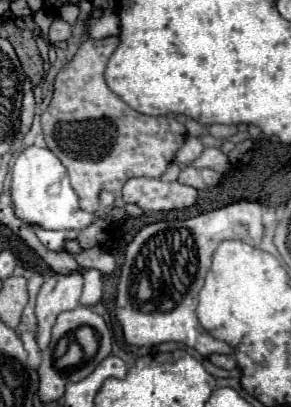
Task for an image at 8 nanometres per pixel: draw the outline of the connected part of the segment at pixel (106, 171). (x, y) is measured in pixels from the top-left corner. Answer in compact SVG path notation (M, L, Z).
M108 37L108 39L88 39L80 45L76 55L70 63L66 63L56 79L54 79L54 95L48 105L48 109L42 113L42 131L48 149L62 161L62 165L68 169L70 181L74 191L80 197L80 207L84 211L98 211L100 191L120 193L126 179L132 177L162 177L166 167L174 161L176 151L186 141L186 127L176 119L170 117L150 117L134 111L130 105L126 105L116 93L112 93L104 79L104 69L110 59L110 55L116 51L120 39Z

